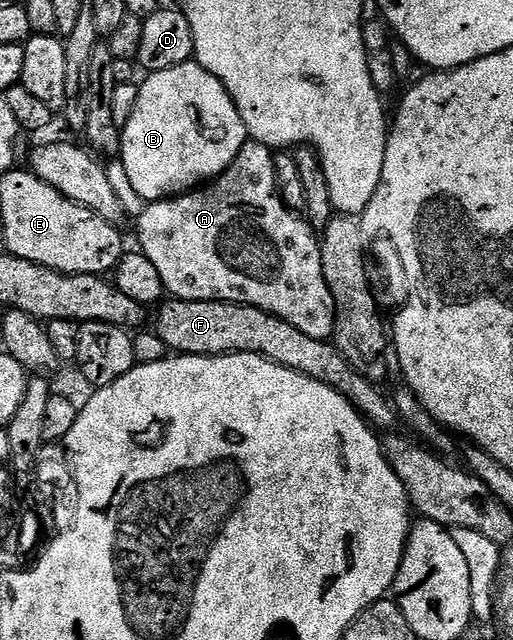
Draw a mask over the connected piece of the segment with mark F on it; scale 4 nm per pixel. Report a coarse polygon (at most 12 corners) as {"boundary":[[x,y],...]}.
{"boundary":[[172,298],[154,332],[177,355],[261,354],[334,388],[377,431],[393,399],[335,344],[222,300]]}

